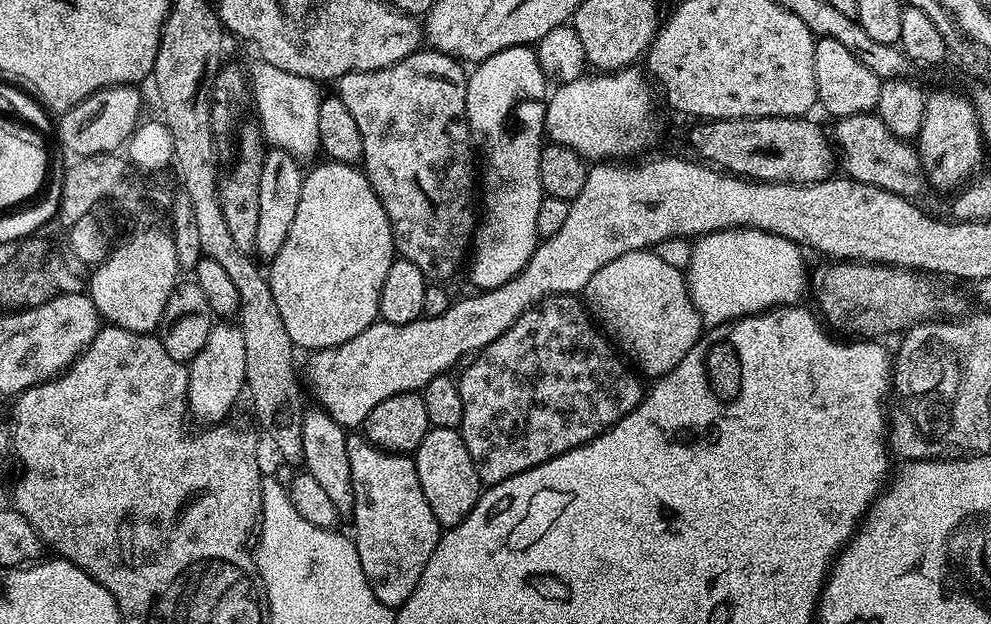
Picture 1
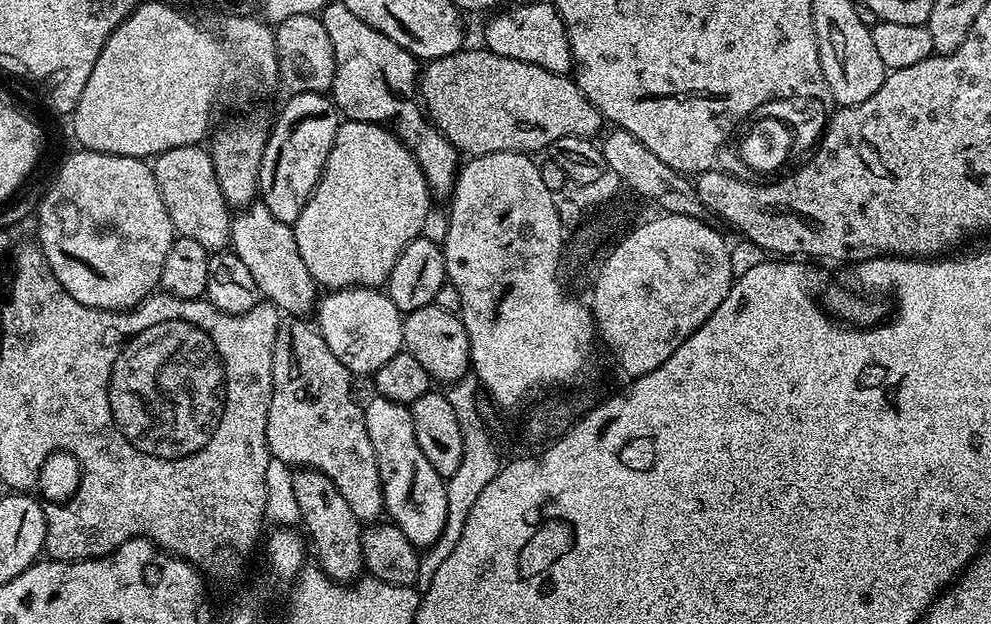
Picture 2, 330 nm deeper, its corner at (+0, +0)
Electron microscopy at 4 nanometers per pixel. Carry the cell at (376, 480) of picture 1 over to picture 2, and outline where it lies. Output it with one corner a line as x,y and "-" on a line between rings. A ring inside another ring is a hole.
373,395
373,400
369,404
363,405
364,421
366,422
366,434
370,434
370,446
374,446
374,458
378,462
378,470
380,471
380,485
382,486
382,494
384,495
384,511
387,519
391,523
398,526
398,530
402,530
402,534
406,536
417,550
427,550
437,538
442,534
442,526
446,526
446,490
448,485
445,477
438,474
438,470
434,470
434,466
430,466
430,462
426,462
426,454
422,454
421,448
418,447
418,438
414,438
414,418
412,417
412,409
409,405
399,404
398,402
390,402
385,396

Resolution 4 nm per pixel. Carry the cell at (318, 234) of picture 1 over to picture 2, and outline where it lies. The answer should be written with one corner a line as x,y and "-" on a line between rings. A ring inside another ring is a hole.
345,119
340,125
340,129
334,134
334,142
332,148
328,152
328,157
324,163
324,169
320,175
320,181
317,182
316,188
312,191
312,197
306,202
306,206
302,210
302,214
296,219
294,225
298,251
302,254
302,262
306,262
306,267
313,276
317,285
324,290
335,290
343,288
372,288
379,289
381,286
387,285
390,270
394,270
394,262
398,262
398,258
402,254
402,250
406,250
406,246
417,236
425,231
424,223
428,220
428,211
432,208
434,197
428,191
428,183
422,174
422,170
418,166
418,162
412,156
412,152
400,141
395,131
388,132
383,123
373,122
370,120
349,120

